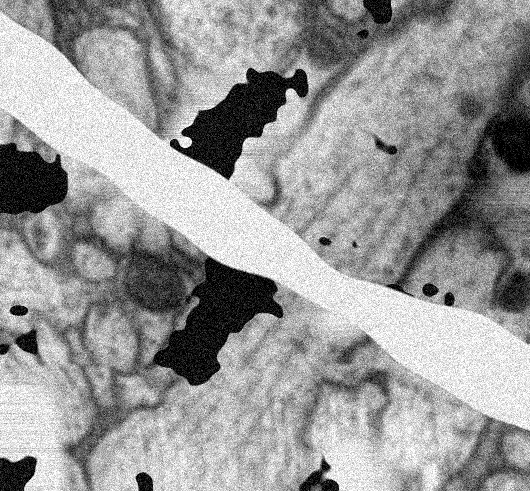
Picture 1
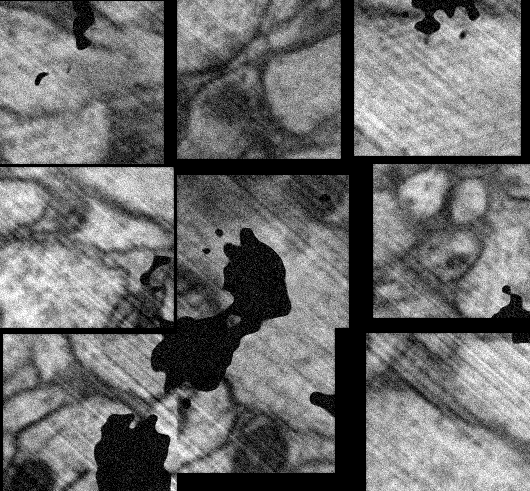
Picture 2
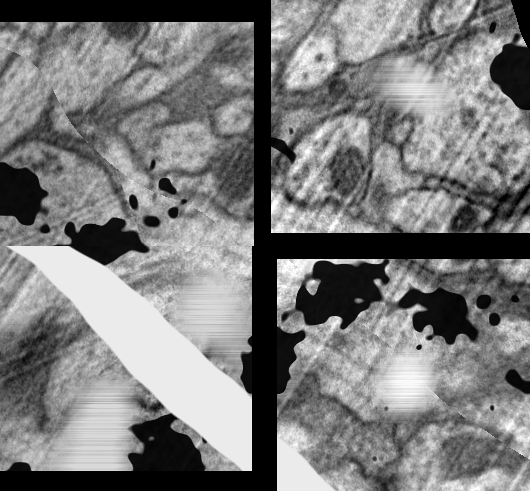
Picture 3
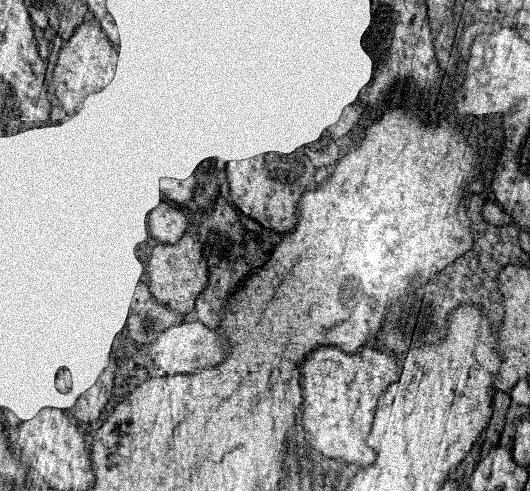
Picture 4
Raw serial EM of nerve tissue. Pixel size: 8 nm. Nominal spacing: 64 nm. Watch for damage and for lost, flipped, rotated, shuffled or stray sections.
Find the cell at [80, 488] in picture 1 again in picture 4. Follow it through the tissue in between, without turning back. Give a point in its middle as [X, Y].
[56, 449]

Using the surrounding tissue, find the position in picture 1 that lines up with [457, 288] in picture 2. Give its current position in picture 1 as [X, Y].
[12, 232]

